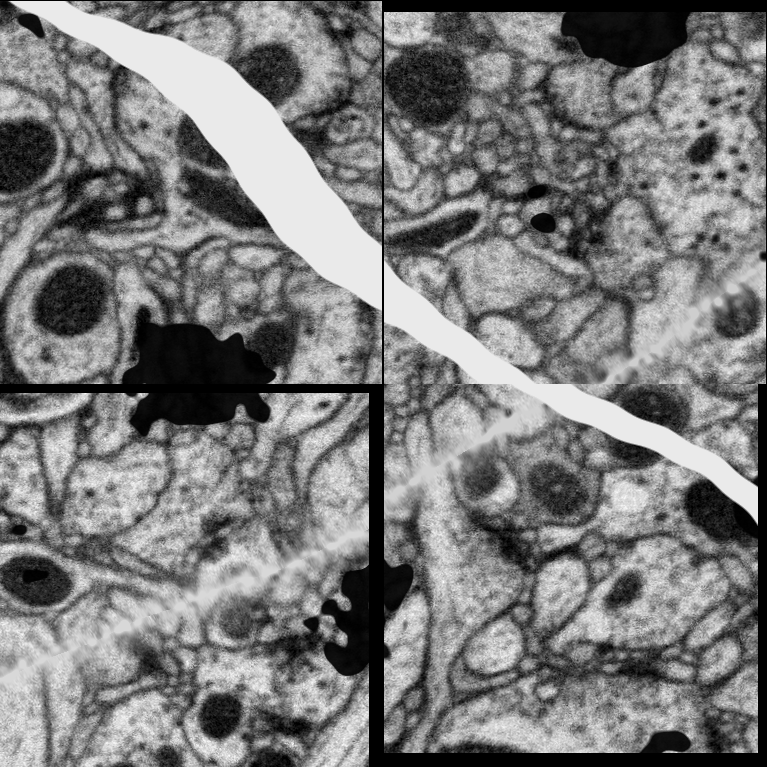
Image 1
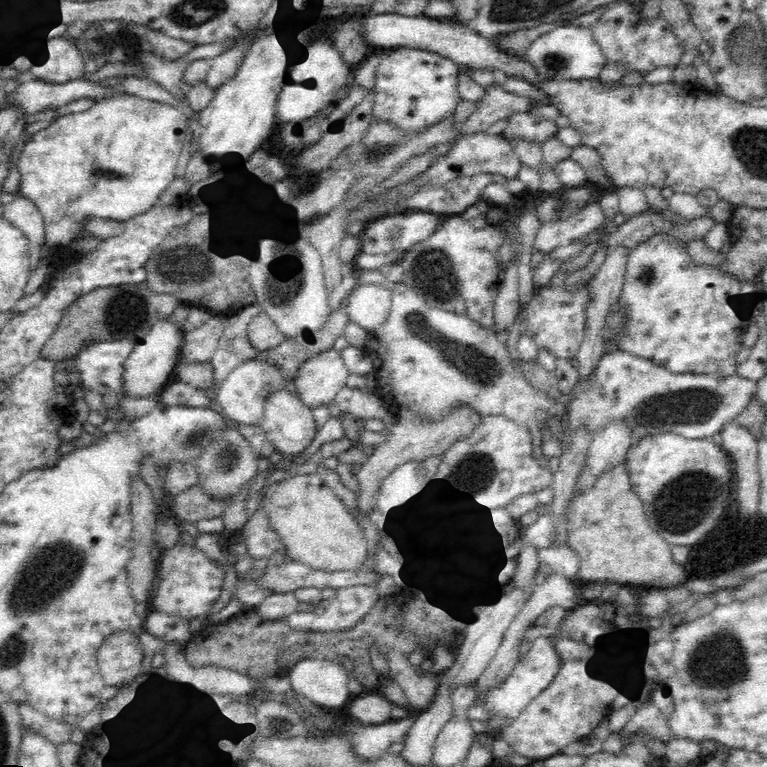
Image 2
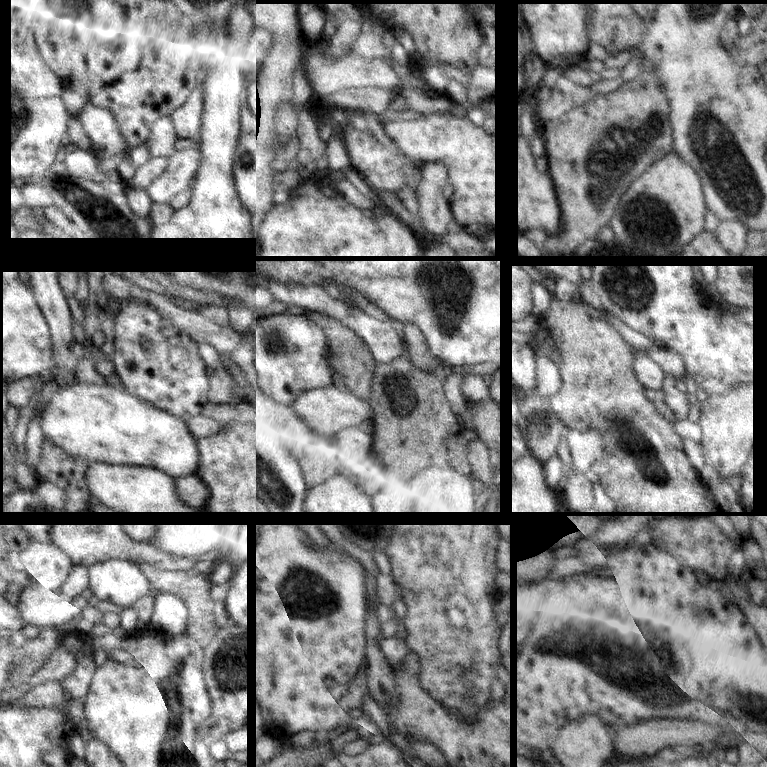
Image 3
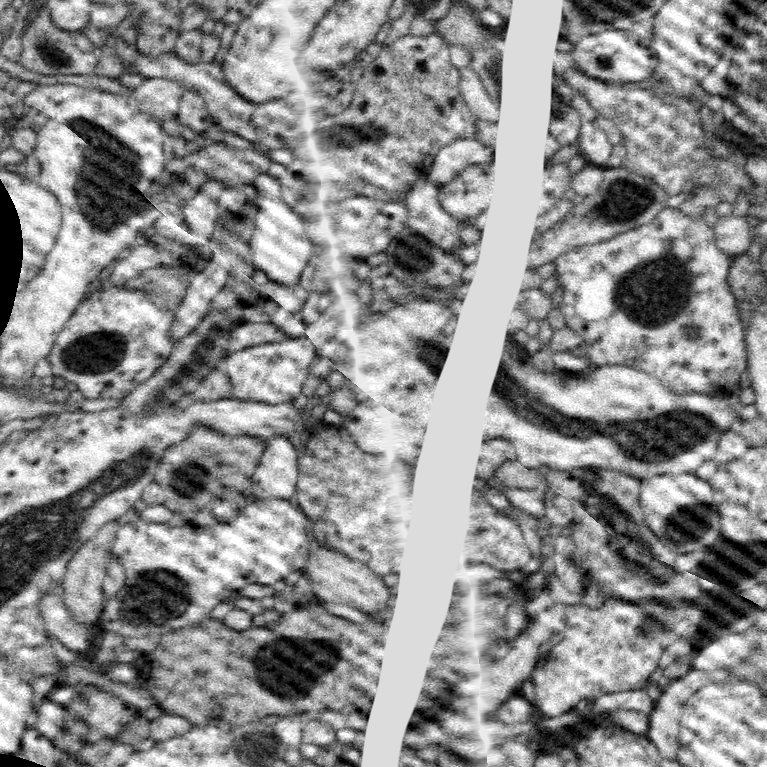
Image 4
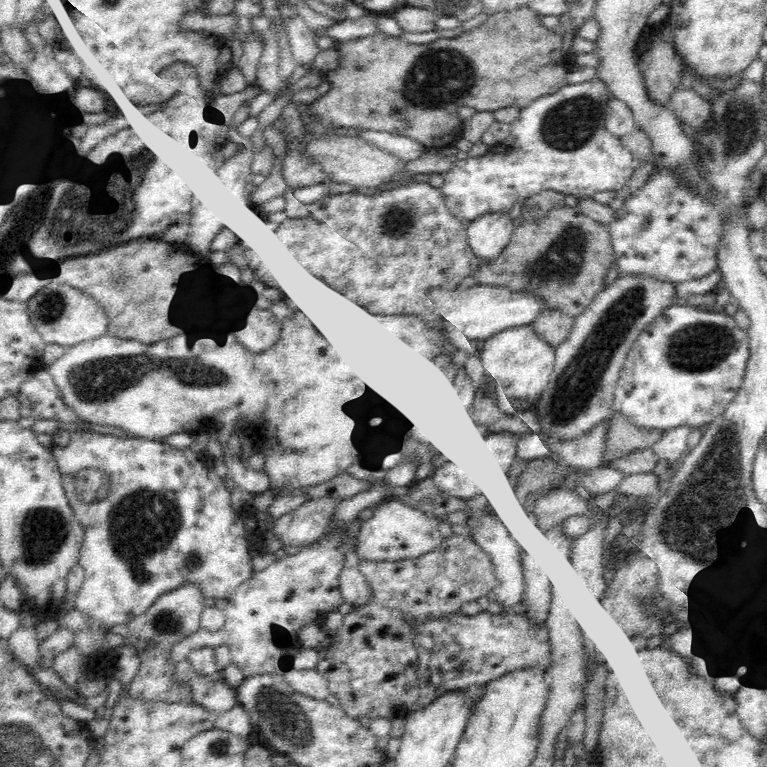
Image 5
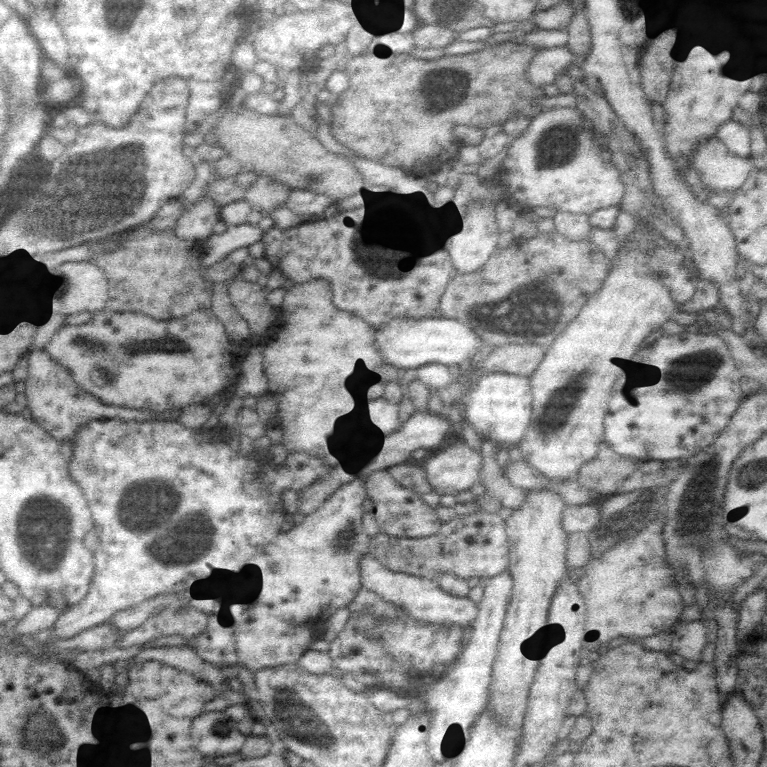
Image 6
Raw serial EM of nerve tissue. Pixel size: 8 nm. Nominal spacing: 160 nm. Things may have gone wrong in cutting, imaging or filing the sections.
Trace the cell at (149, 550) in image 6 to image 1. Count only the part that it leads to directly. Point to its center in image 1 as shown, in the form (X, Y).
(16, 482)

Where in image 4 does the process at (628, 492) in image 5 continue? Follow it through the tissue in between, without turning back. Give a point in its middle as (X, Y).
(180, 178)

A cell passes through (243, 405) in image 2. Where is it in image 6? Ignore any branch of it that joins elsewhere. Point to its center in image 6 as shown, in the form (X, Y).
(499, 406)

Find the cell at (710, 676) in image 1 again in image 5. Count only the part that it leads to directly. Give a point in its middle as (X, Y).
(755, 708)

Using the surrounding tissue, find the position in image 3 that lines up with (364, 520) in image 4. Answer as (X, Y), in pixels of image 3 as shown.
(23, 710)

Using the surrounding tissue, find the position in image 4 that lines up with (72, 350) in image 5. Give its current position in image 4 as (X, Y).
(684, 477)

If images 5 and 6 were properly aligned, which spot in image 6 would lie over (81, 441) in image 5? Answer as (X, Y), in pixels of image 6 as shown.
(79, 426)

